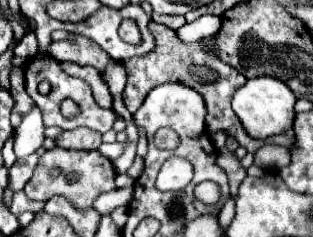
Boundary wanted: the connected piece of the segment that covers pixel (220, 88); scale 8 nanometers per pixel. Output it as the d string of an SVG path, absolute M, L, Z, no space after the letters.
M154 21L148 23L148 29L150 33L154 35L154 41L156 41L156 47L142 55L142 57L132 57L126 61L126 67L128 67L128 85L122 93L124 97L124 105L130 113L136 113L138 107L142 105L144 101L144 95L164 83L164 81L178 81L178 83L184 83L196 91L200 91L200 95L204 97L204 103L208 107L208 115L206 115L206 127L208 127L208 133L216 133L216 131L226 131L228 135L232 135L240 145L246 147L248 153L256 153L262 145L266 145L266 141L256 141L252 139L244 127L240 127L240 121L236 119L236 113L232 111L230 107L230 101L232 101L232 95L246 83L246 77L240 75L238 71L232 71L232 67L228 67L224 61L216 59L216 55L212 55L212 51L206 51L202 43L190 43L190 45L184 45L176 33L164 25L158 25Z

